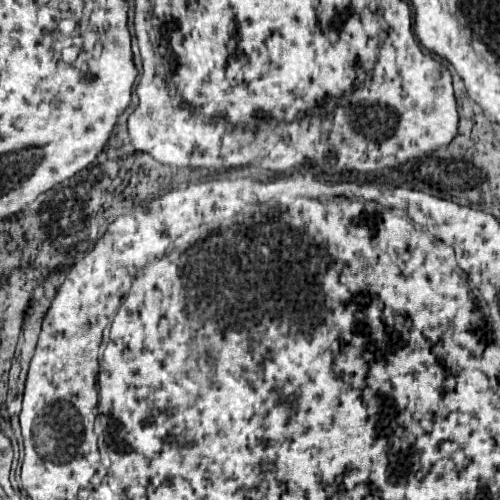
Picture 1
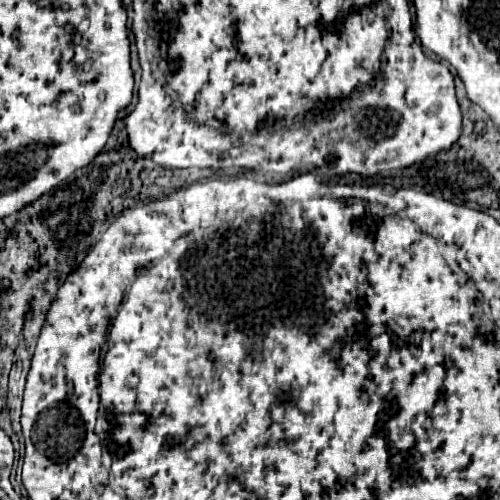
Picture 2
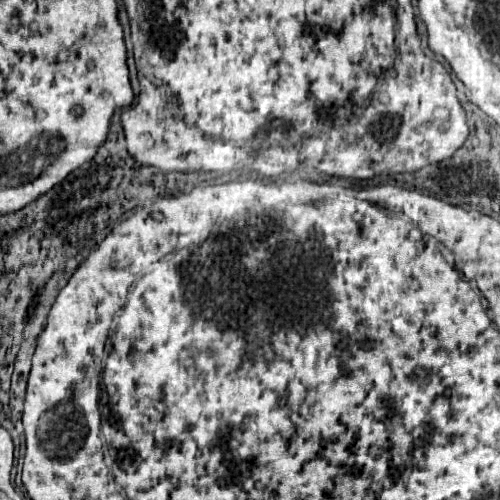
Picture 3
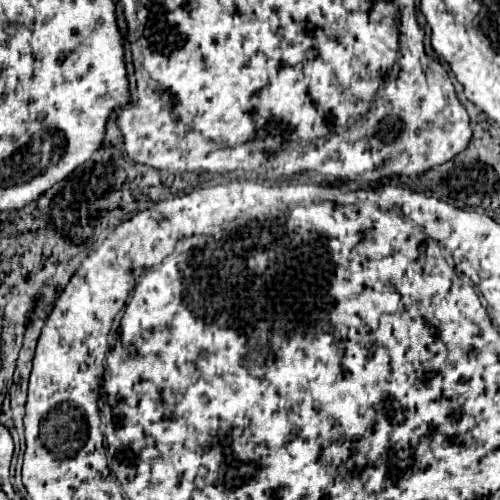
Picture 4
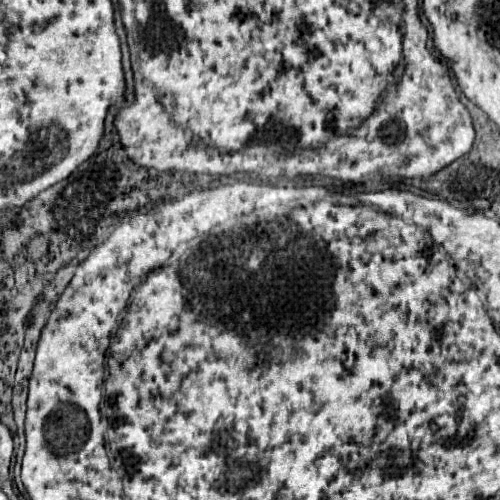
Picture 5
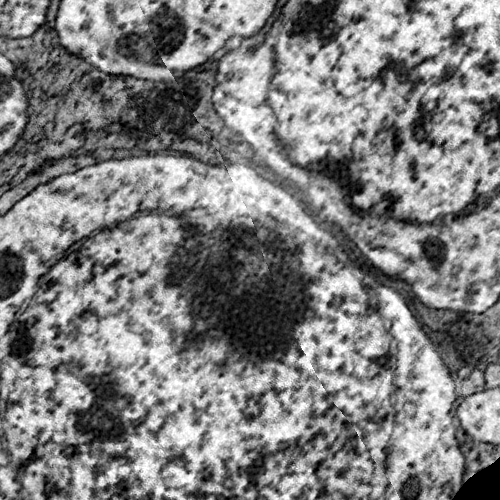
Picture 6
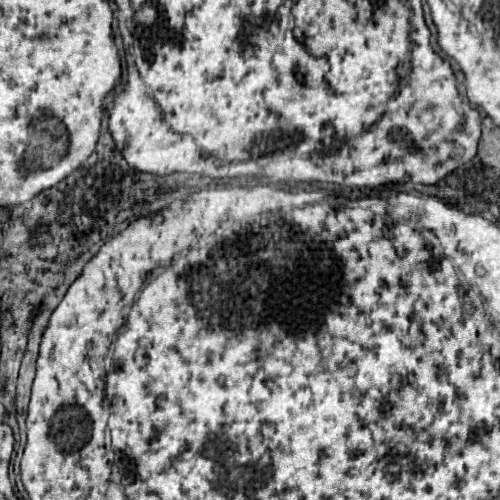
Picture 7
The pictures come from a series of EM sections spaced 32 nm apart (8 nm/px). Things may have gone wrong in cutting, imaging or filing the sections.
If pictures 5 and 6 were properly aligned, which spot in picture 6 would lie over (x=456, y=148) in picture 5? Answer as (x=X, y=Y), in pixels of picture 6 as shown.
(x=471, y=299)

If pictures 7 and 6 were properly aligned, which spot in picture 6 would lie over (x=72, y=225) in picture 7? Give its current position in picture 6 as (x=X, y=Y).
(x=132, y=122)

